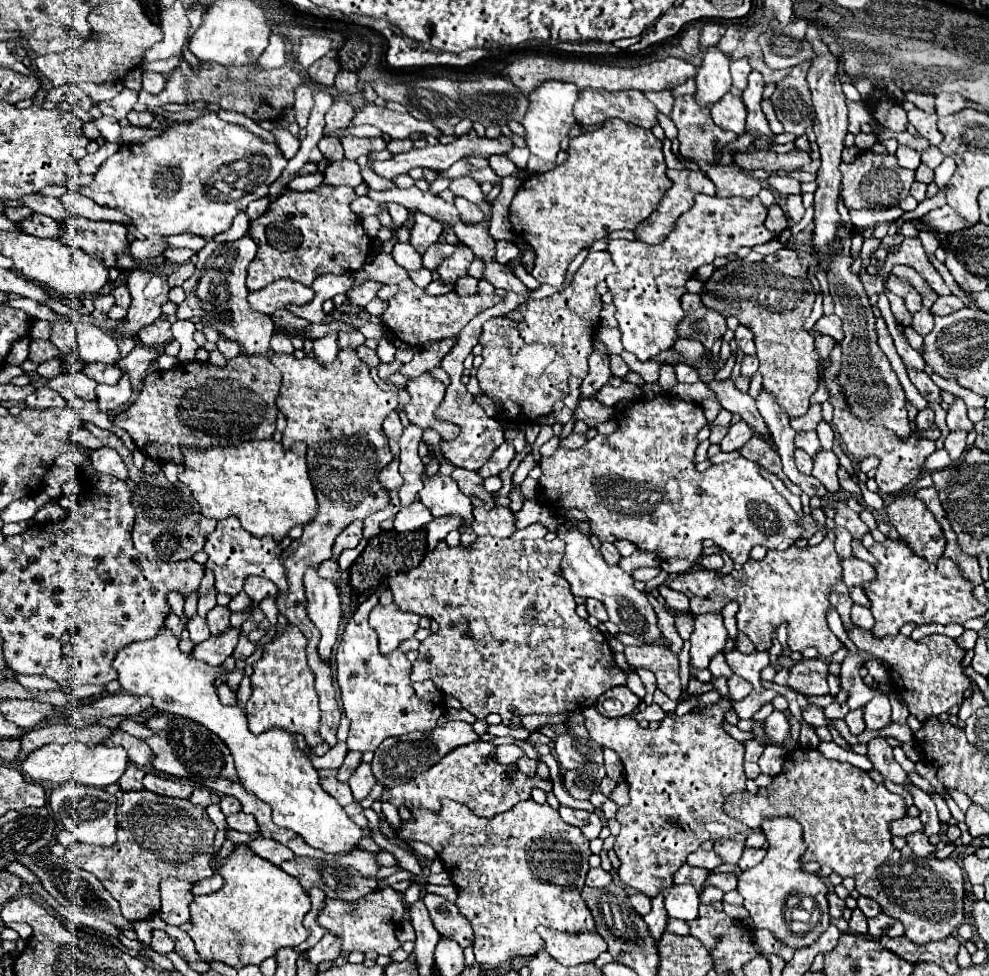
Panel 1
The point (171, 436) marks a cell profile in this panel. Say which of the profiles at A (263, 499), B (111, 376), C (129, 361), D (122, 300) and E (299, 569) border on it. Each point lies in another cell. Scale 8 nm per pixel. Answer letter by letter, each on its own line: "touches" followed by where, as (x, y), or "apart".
A: touches (219, 446)
B: apart
C: touches (141, 382)
D: apart
E: touches (280, 384)

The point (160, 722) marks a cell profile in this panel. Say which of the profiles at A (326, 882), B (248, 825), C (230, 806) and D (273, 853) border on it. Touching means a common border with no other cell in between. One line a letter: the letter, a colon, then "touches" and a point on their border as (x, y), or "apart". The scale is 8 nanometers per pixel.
A: touches (339, 864)
B: touches (254, 817)
C: touches (236, 799)
D: touches (279, 842)

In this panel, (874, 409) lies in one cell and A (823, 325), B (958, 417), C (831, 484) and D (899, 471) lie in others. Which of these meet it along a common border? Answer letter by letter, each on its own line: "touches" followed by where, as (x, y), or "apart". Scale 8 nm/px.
A: touches (841, 326)
B: apart
C: apart
D: touches (850, 410)

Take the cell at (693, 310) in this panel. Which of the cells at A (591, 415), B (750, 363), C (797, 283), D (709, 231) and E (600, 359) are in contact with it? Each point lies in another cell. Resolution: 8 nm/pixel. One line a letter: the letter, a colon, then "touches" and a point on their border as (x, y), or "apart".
A: apart
B: apart
C: touches (711, 308)
D: touches (683, 313)
E: apart

